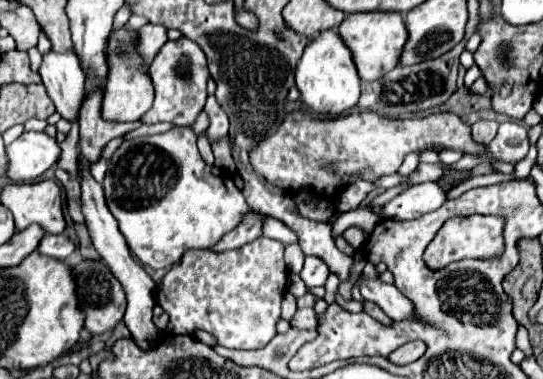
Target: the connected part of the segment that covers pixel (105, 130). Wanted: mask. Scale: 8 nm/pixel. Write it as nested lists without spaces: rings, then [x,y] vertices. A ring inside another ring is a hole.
[[[95,92],[85,100],[79,112],[79,124],[81,124],[81,154],[89,162],[97,162],[103,154],[103,148],[109,144],[109,140],[127,134],[135,128],[139,128],[142,122],[127,122],[127,124],[111,124],[101,118],[101,94]]]

